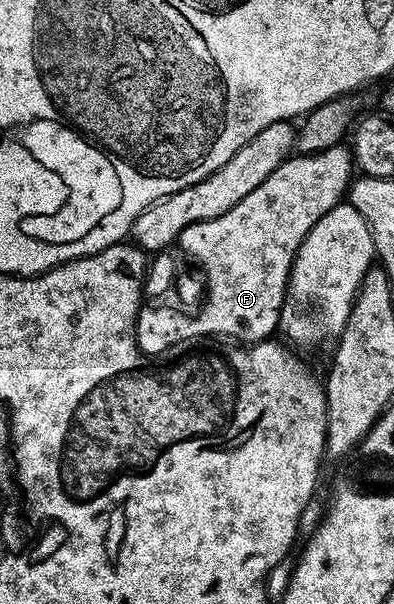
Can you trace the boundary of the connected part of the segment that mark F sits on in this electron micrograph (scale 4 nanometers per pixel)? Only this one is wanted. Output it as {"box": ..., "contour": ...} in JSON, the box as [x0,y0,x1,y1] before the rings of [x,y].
{"box":[134,145,356,357],"contour":[[[339,145],[333,147],[332,149],[324,149],[320,153],[316,153],[315,155],[300,155],[297,153],[291,154],[290,158],[285,159],[282,164],[276,169],[272,169],[272,173],[268,173],[268,177],[264,177],[264,181],[257,189],[252,189],[252,193],[248,193],[248,197],[244,197],[244,201],[239,201],[238,204],[232,205],[232,209],[228,209],[228,213],[220,213],[220,217],[212,217],[212,221],[196,221],[192,225],[188,225],[188,229],[184,229],[180,233],[180,237],[178,238],[178,242],[176,244],[177,250],[180,249],[183,251],[184,254],[187,255],[188,258],[191,259],[192,262],[195,263],[196,266],[199,267],[202,272],[200,272],[201,278],[204,280],[204,302],[197,308],[198,315],[190,316],[185,315],[185,310],[179,309],[180,311],[161,311],[158,307],[149,307],[149,305],[143,306],[141,310],[138,312],[138,320],[136,321],[136,325],[134,326],[134,336],[136,337],[136,341],[138,342],[138,347],[142,350],[143,355],[149,357],[152,355],[163,355],[165,351],[170,350],[175,344],[179,343],[188,343],[191,341],[202,341],[205,340],[207,337],[214,337],[210,335],[227,335],[230,338],[230,341],[237,341],[239,344],[246,343],[245,345],[257,345],[263,341],[269,340],[271,338],[270,334],[275,334],[278,331],[278,322],[280,321],[280,317],[282,316],[282,305],[286,301],[286,296],[288,294],[288,280],[290,277],[290,270],[292,269],[292,265],[294,264],[294,257],[297,255],[298,250],[300,249],[300,245],[304,241],[304,237],[306,234],[312,229],[312,225],[316,225],[316,221],[320,221],[320,217],[324,217],[324,213],[328,213],[333,209],[333,207],[337,207],[339,203],[343,202],[347,198],[348,192],[350,190],[350,185],[352,180],[355,178],[356,175],[356,164],[354,161],[354,156],[352,154],[351,148],[346,145]]]}

